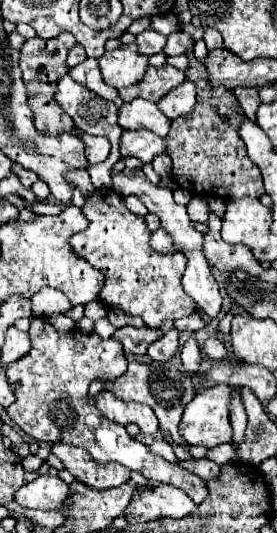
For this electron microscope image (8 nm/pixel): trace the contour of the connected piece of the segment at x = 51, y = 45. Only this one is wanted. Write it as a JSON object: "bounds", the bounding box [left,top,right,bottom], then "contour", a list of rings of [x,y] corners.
{"bounds":[19,32,75,133],"contour":[[[63,32],[57,39],[41,39],[41,37],[33,37],[29,41],[25,41],[23,49],[21,49],[21,57],[19,57],[19,65],[21,65],[21,73],[23,73],[23,83],[27,89],[27,97],[29,97],[29,105],[33,111],[33,121],[35,121],[35,129],[39,129],[39,133],[71,133],[75,129],[73,119],[55,103],[53,93],[55,93],[55,83],[59,81],[59,77],[63,77],[63,73],[69,71],[67,67],[67,53],[75,43],[74,36],[69,32]]]}

